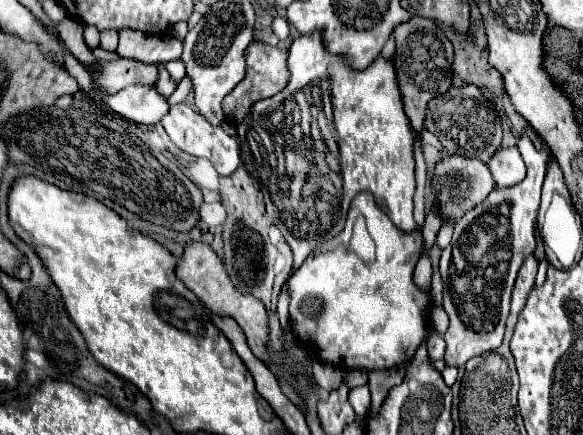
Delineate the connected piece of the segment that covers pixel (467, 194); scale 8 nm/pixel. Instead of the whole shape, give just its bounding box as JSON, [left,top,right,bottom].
[433,156,495,218]

